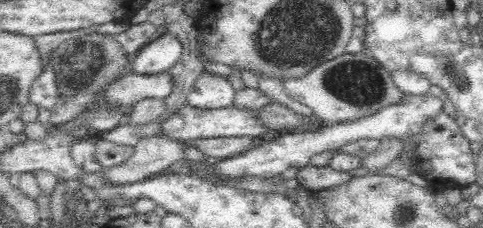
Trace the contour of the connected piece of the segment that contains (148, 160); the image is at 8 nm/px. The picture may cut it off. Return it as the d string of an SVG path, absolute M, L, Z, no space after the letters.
M161 135L141 138L135 149L134 158L119 166L101 168L97 175L104 186L129 186L143 182L166 172L169 166L184 158L181 144Z

